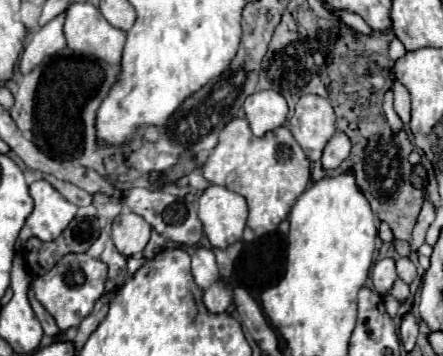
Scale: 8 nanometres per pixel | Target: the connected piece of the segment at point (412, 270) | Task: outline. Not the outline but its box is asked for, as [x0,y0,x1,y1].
[396,257,416,283]

